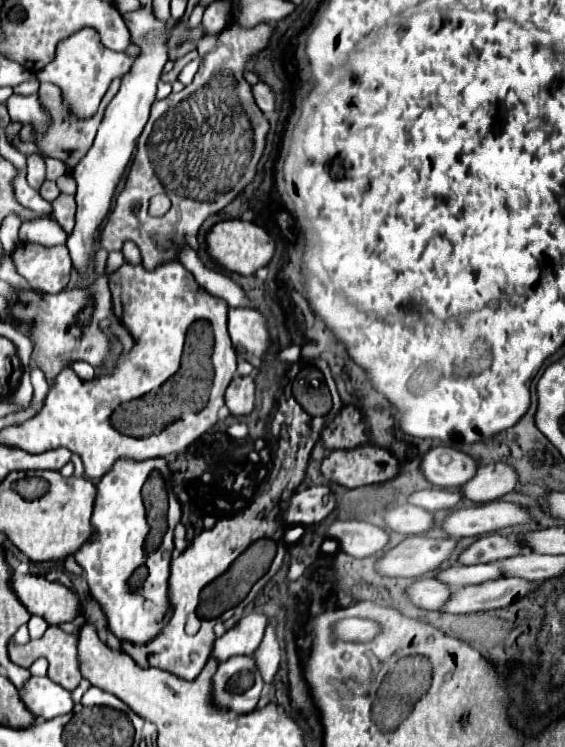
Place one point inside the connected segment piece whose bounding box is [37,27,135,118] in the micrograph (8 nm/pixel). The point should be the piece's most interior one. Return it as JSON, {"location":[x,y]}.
{"location":[83,71]}

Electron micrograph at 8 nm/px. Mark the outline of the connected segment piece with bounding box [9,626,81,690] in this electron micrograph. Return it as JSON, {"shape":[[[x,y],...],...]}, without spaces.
{"shape":[[[49,626],[41,638],[29,640],[25,646],[17,646],[11,638],[9,658],[23,668],[29,668],[37,658],[47,658],[49,678],[67,690],[75,690],[81,682],[77,644],[79,634],[67,634],[57,626]]]}

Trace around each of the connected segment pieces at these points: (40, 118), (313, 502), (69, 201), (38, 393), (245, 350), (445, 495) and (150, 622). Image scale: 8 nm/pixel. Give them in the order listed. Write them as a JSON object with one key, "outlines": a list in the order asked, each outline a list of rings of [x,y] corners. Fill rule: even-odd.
{"outlines":[[[[38,93],[29,96],[11,96],[7,100],[7,110],[11,122],[19,122],[21,126],[31,126],[33,136],[45,136],[51,126],[51,114],[41,104]]],[[[313,486],[293,494],[283,518],[287,524],[317,524],[333,512],[335,504],[337,500],[329,486]]],[[[59,194],[51,204],[55,210],[55,220],[65,228],[67,234],[71,234],[71,228],[75,226],[75,198],[69,194]]],[[[39,368],[31,370],[31,384],[33,384],[33,388],[35,388],[33,402],[35,402],[35,404],[41,404],[41,402],[45,400],[47,392],[49,392],[49,384],[47,384],[47,380],[45,380],[43,370],[39,370]]],[[[231,308],[229,336],[233,340],[237,356],[245,358],[257,370],[261,370],[265,354],[271,346],[267,318],[255,308]]],[[[443,488],[421,490],[421,492],[415,492],[415,494],[409,498],[411,504],[419,504],[419,506],[431,510],[431,512],[437,512],[437,510],[451,510],[451,508],[455,508],[461,500],[463,500],[461,492],[443,490]]],[[[121,458],[113,464],[111,472],[103,476],[97,484],[97,500],[93,510],[93,528],[95,536],[75,554],[77,564],[85,570],[93,598],[101,604],[109,620],[109,630],[121,640],[131,644],[149,644],[155,636],[167,626],[171,618],[171,600],[169,600],[169,574],[171,574],[171,554],[173,554],[173,528],[163,534],[163,540],[155,552],[147,552],[145,542],[151,532],[151,522],[147,518],[141,488],[153,470],[171,470],[167,458],[149,458],[143,462]],[[143,564],[155,564],[155,570],[149,572],[143,592],[131,592],[127,588],[127,576]]]]}

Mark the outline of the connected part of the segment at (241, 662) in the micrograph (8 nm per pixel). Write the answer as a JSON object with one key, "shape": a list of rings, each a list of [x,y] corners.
{"shape":[[[231,656],[221,662],[215,680],[215,702],[235,712],[251,712],[259,702],[263,678],[253,656]]]}

